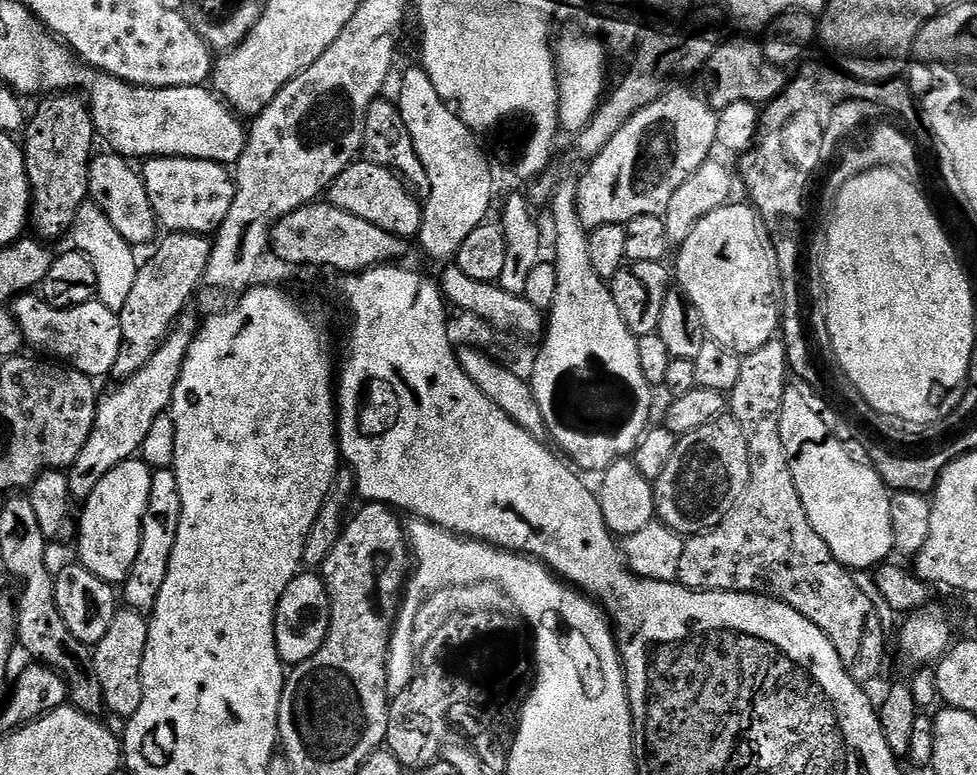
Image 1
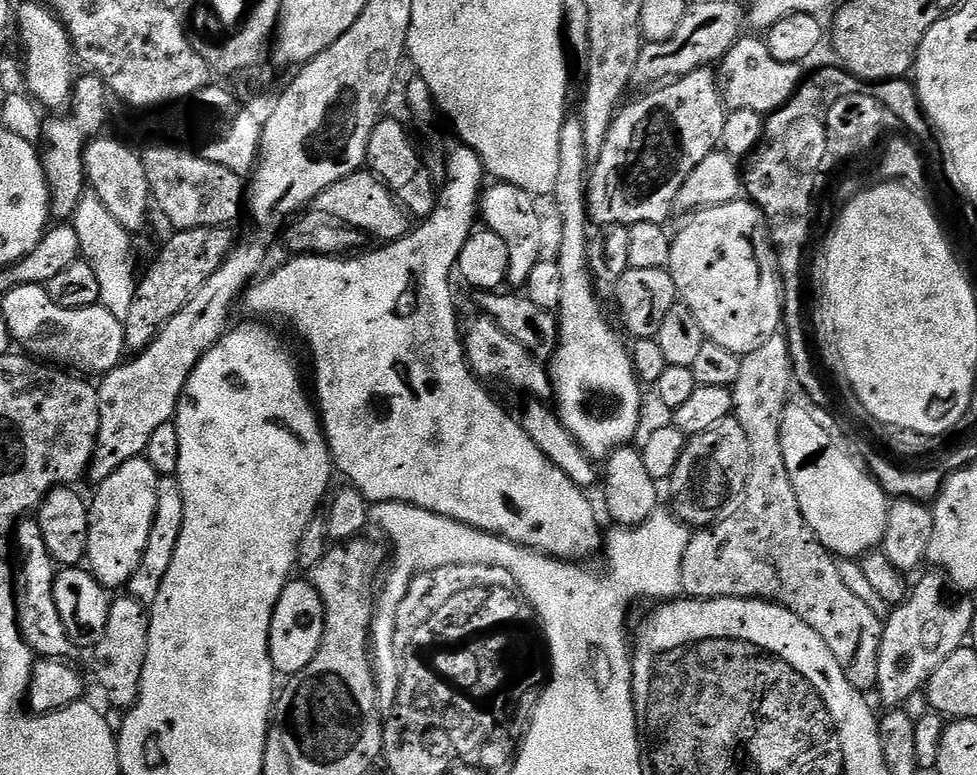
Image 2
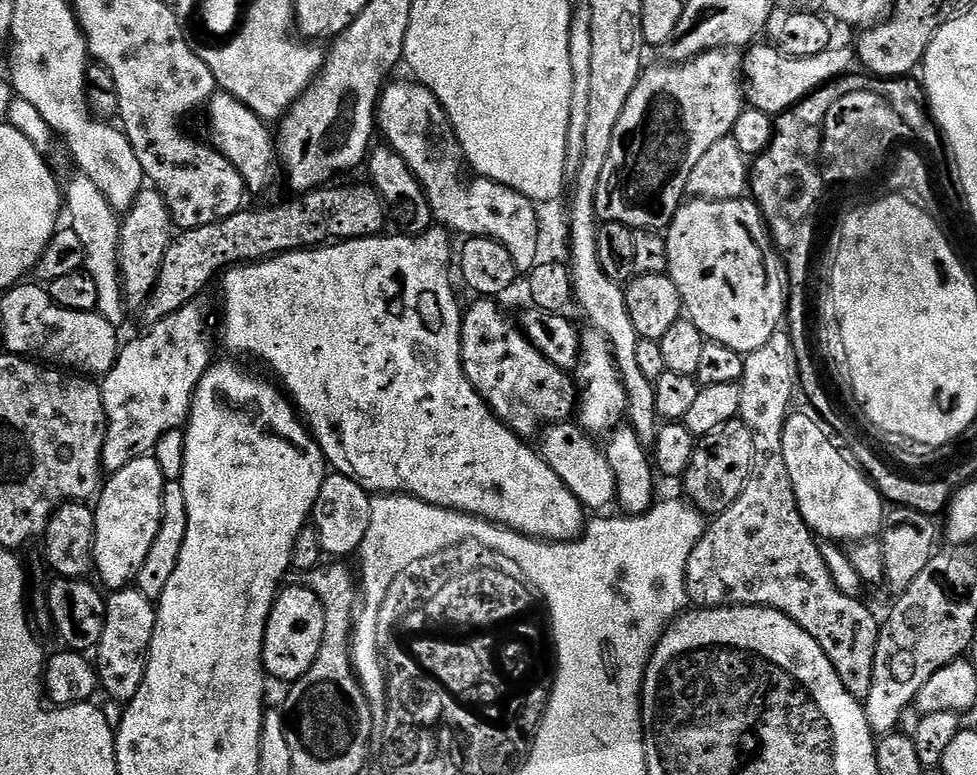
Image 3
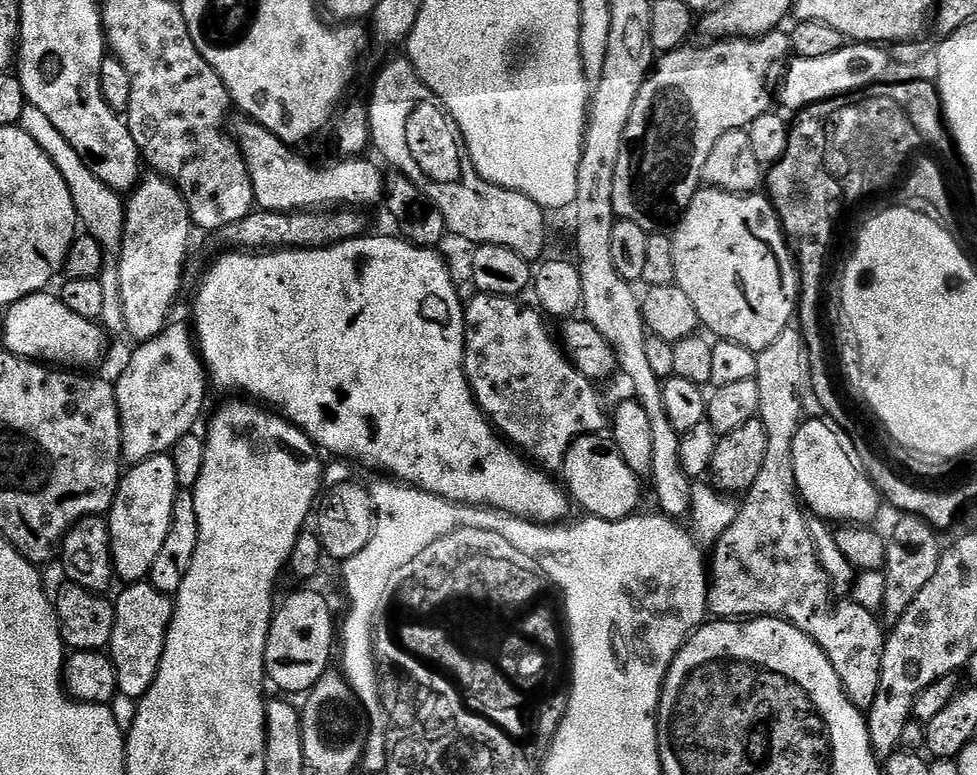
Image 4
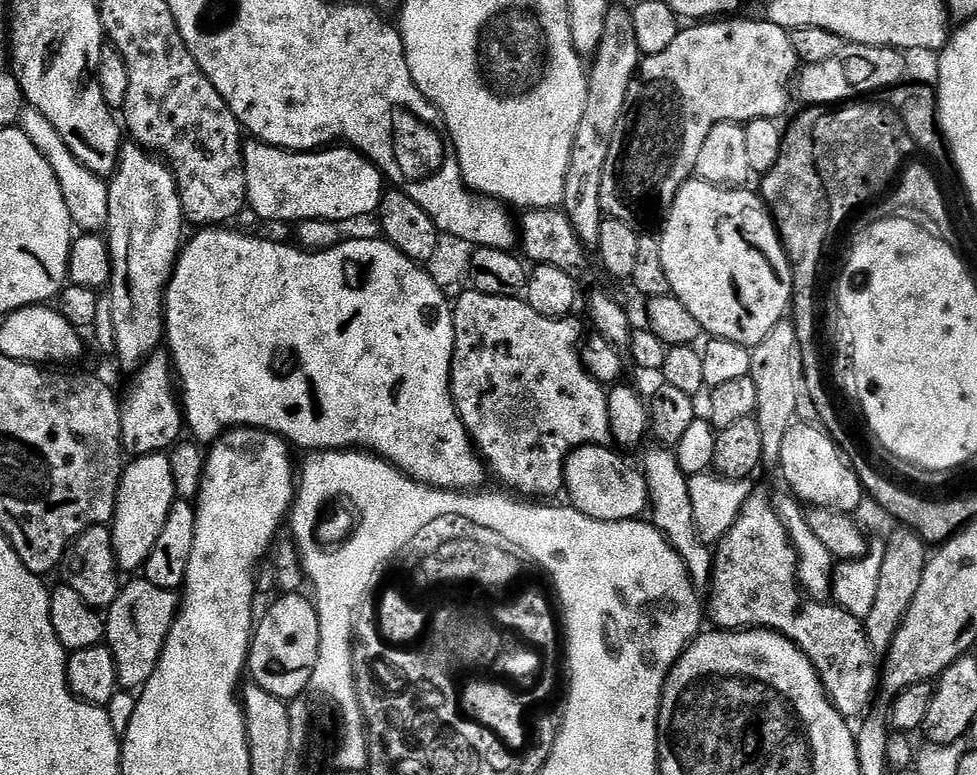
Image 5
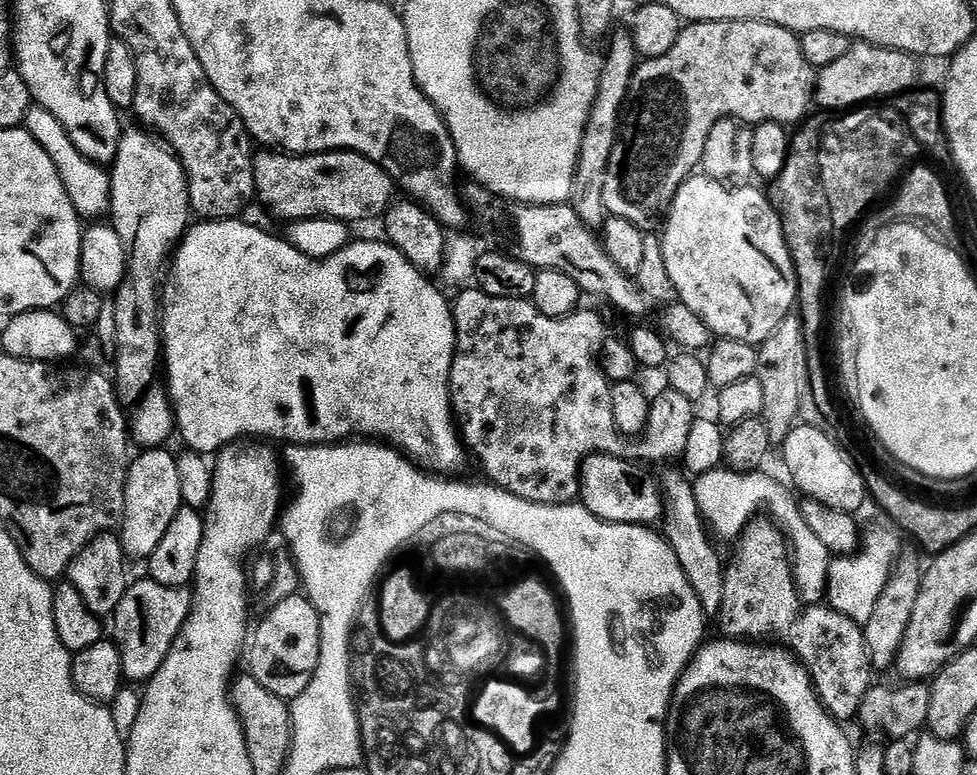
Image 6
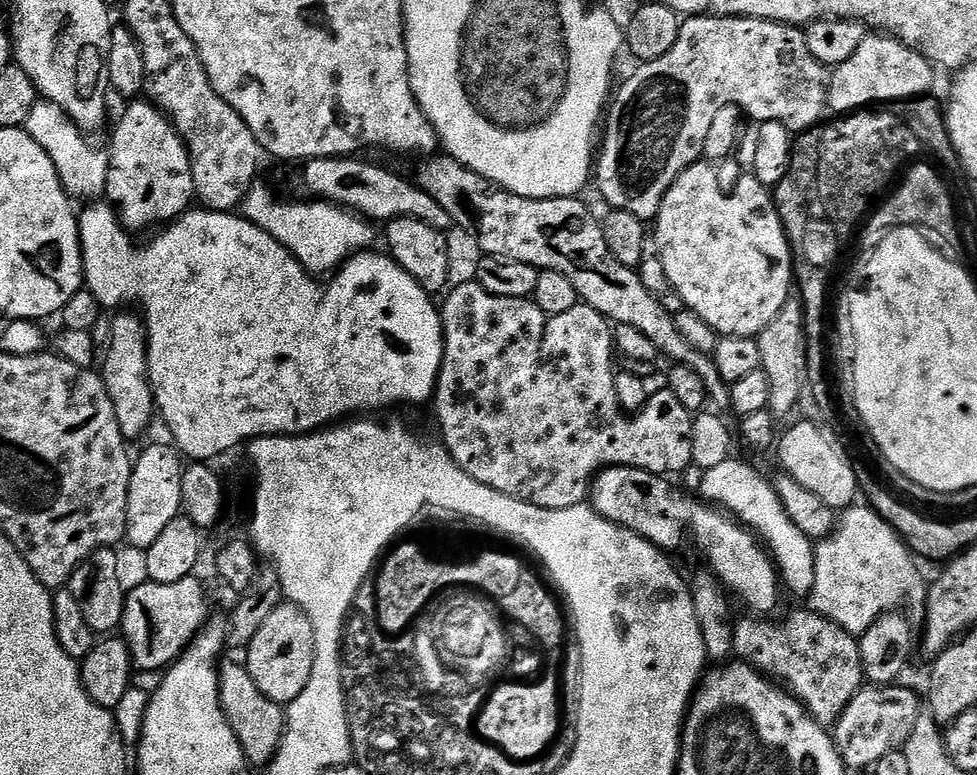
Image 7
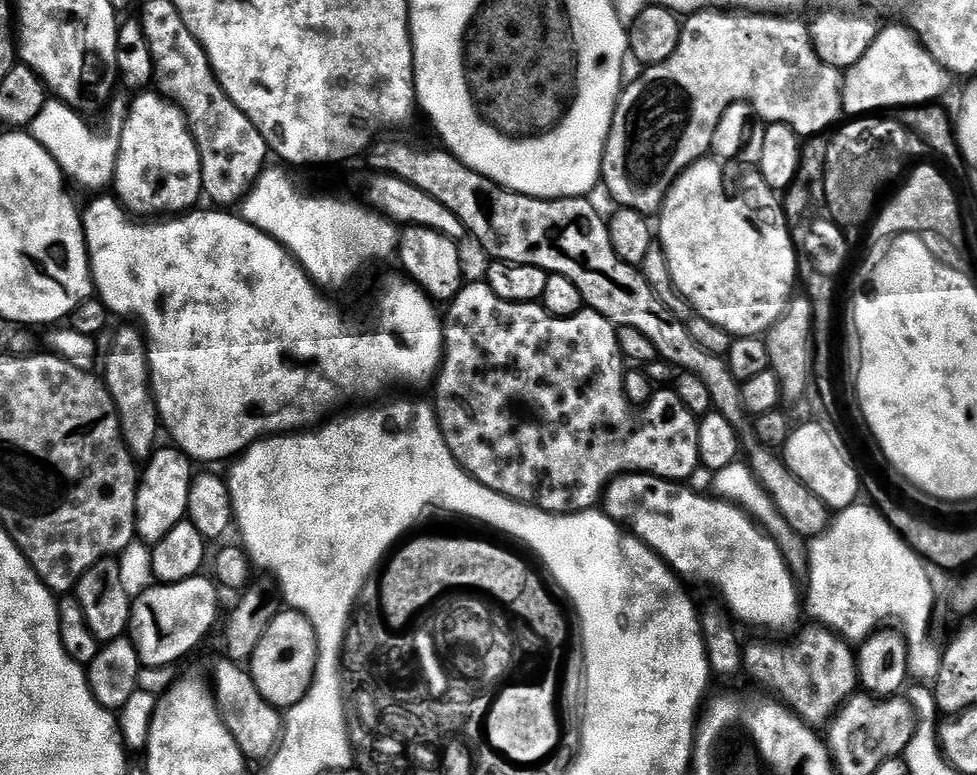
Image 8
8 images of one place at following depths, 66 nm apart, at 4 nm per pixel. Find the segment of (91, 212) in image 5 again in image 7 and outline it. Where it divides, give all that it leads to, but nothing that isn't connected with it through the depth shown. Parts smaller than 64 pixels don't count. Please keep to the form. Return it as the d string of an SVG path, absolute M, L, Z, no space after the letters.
M41 99L34 106L34 110L30 110L26 130L32 135L34 142L38 142L42 150L46 150L50 162L54 162L58 178L69 197L77 201L80 199L83 202L92 202L105 195L108 187L107 155L103 151L100 153L88 141L91 139L72 123L71 118L57 104Z

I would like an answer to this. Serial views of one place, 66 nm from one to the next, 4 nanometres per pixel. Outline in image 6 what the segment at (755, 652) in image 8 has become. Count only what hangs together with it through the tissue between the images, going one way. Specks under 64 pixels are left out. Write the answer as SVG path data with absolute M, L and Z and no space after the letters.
M761 518L753 519L752 522L745 528L742 536L739 537L736 553L732 556L732 564L727 565L724 574L724 593L722 594L722 606L720 607L720 614L718 617L718 623L725 637L730 640L739 640L741 642L771 642L776 646L783 646L799 663L802 665L804 672L808 674L811 681L811 687L814 689L819 701L824 706L825 712L837 722L845 722L857 715L860 709L860 700L867 694L867 690L873 683L873 673L870 671L870 665L868 663L868 655L866 654L866 646L864 645L864 634L861 625L854 623L850 618L846 618L842 614L838 614L834 609L821 606L820 604L809 604L805 606L801 603L799 594L796 592L796 585L793 581L793 569L790 565L790 556L786 551L786 538L781 532L779 527L776 527L769 519L760 520Z

